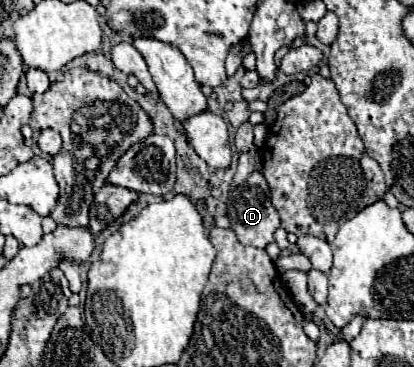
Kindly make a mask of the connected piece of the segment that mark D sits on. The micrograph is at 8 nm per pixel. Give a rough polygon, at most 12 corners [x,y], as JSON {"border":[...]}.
{"border":[[265,177],[231,191],[227,217],[243,245],[267,247],[281,225]]}

